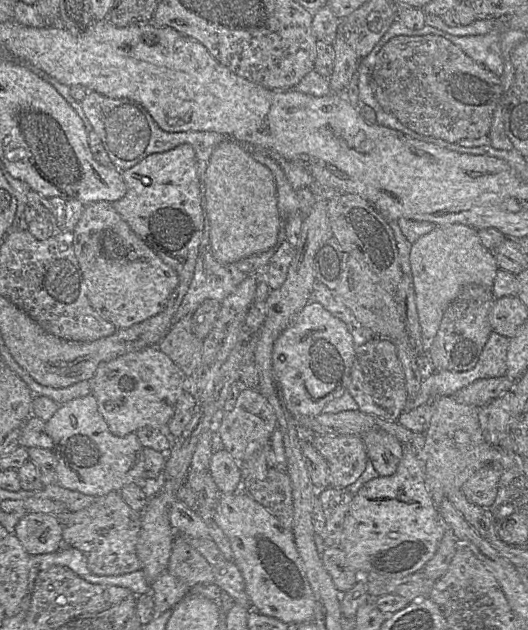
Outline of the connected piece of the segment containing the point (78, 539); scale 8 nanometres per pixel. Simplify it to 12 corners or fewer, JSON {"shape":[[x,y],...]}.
{"shape":[[119,491],[58,521],[90,572],[141,569],[141,514]]}

